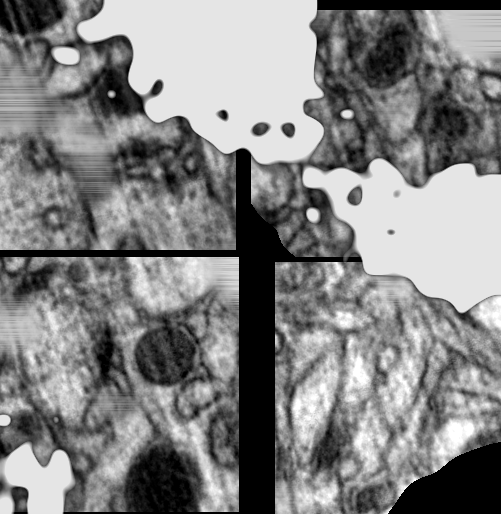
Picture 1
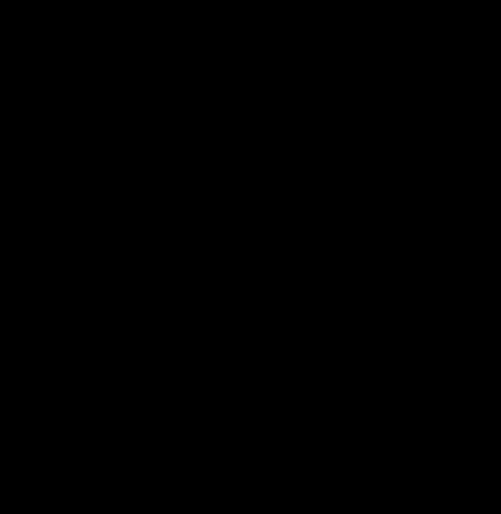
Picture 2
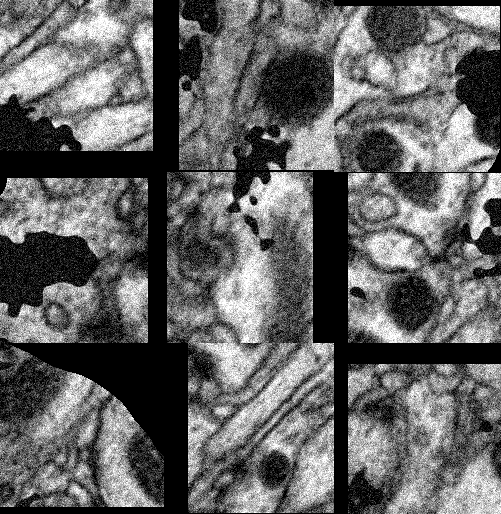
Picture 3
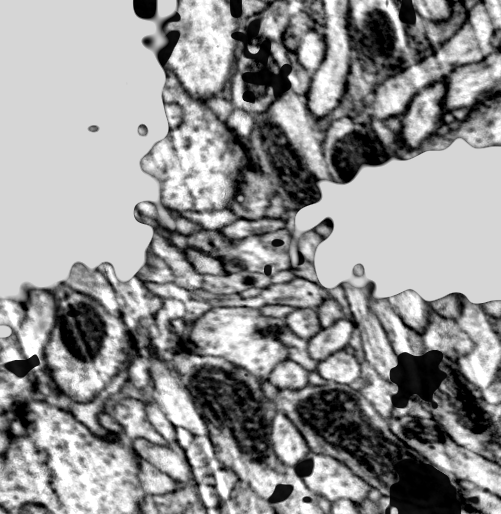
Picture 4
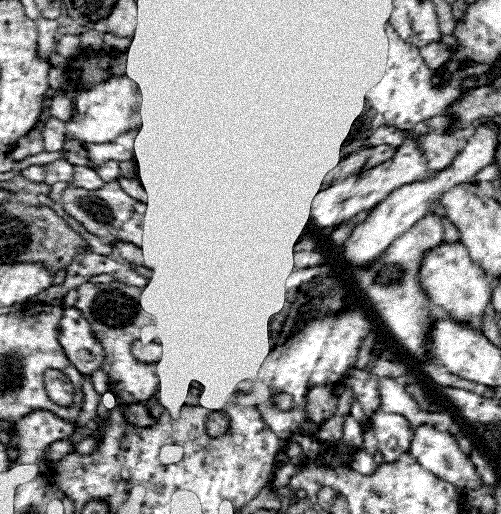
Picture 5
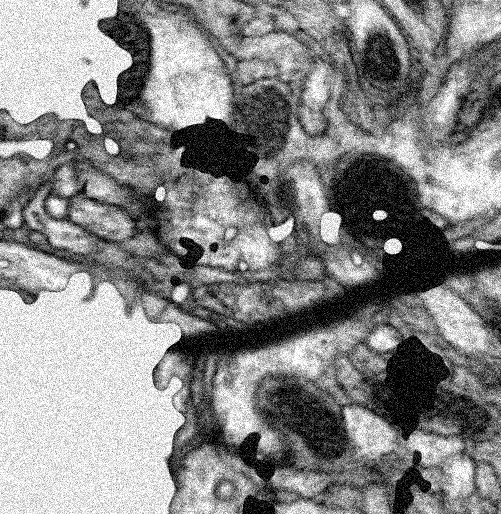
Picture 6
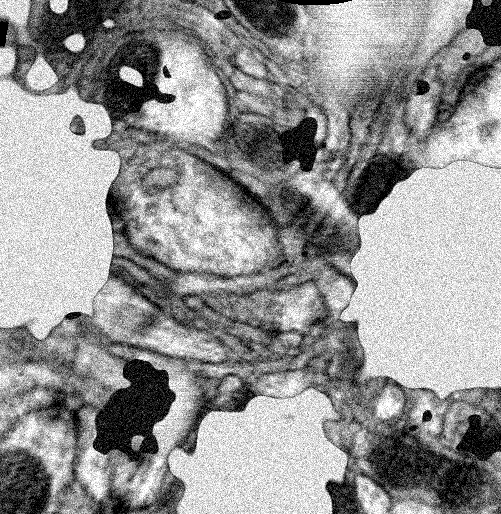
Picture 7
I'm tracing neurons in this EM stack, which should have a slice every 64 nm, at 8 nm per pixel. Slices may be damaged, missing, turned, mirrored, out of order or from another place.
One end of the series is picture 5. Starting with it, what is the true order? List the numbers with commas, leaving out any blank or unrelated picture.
5, 3, 1, 6, 7, 4

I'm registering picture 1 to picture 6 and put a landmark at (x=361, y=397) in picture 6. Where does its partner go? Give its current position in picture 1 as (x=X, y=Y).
(x=429, y=86)

